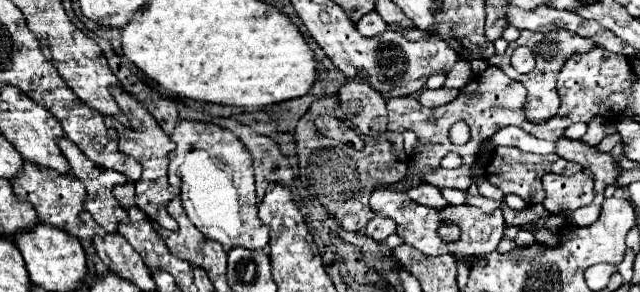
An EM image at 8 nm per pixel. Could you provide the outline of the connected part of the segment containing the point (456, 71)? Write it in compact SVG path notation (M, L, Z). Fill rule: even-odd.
M459 60L453 70L447 74L447 80L443 84L443 88L457 88L461 90L465 84L469 84L473 80L473 72L467 60Z

